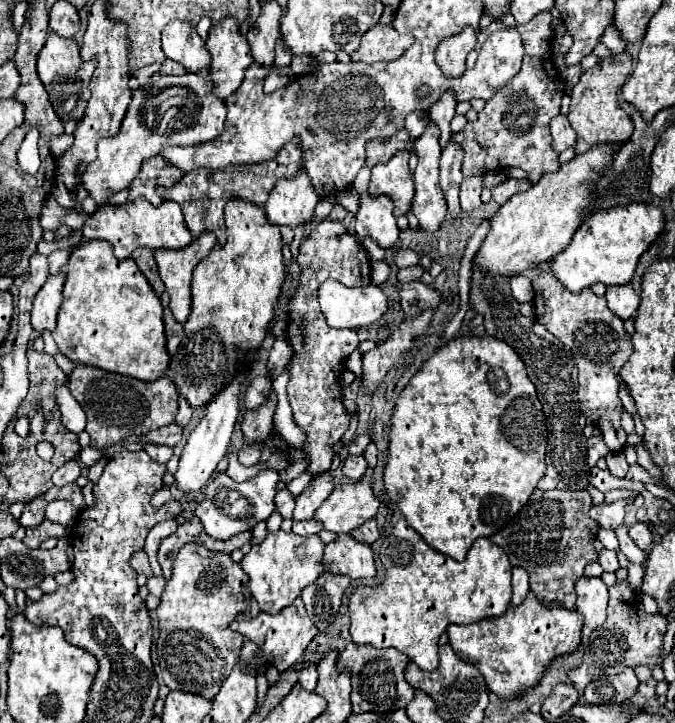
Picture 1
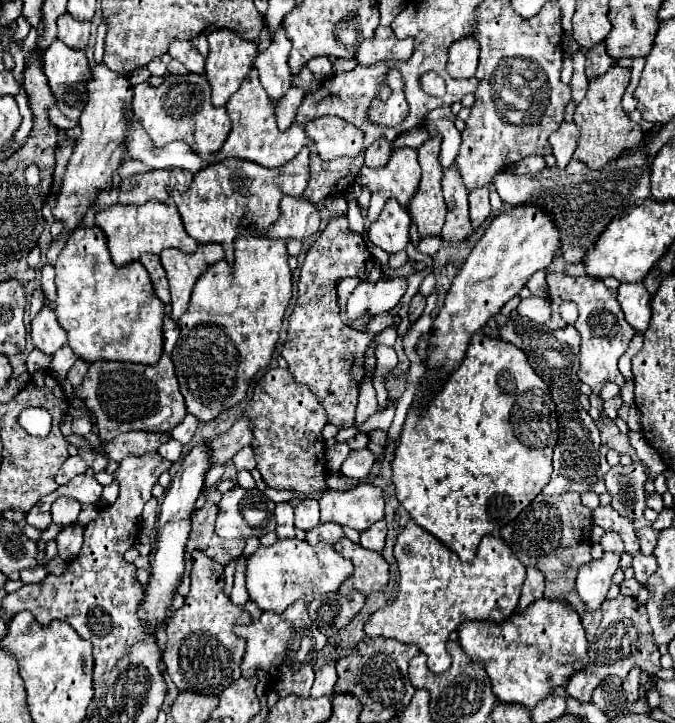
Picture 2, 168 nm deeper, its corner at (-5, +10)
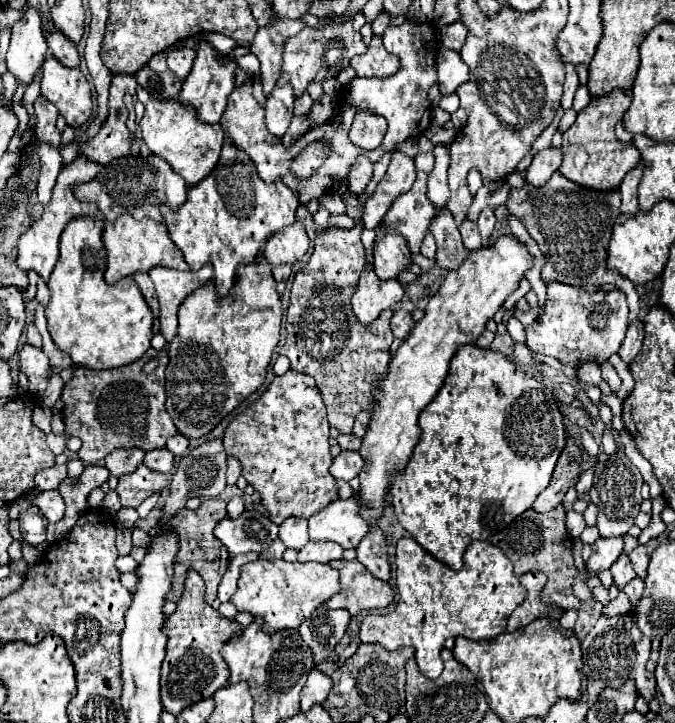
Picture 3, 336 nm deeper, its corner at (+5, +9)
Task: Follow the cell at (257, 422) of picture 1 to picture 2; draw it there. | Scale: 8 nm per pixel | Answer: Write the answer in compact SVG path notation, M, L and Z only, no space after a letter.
M242 416L226 434L220 434L218 438L214 438L212 442L212 462L214 464L226 464L240 448L244 448L246 444L250 446L254 440L252 428L248 424L250 418Z

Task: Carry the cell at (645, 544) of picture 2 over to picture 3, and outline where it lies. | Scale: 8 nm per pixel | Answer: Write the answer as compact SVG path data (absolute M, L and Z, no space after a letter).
M652 539L648 545L638 545L632 553L630 553L630 561L632 561L632 567L636 571L636 575L640 579L646 577L646 569L648 569L648 563L650 563L650 555L652 551L658 547L658 539Z

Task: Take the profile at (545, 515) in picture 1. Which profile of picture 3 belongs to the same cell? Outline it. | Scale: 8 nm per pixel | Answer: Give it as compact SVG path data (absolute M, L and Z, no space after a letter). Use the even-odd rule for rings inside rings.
M558 505L556 509L542 513L542 515L532 513L532 509L528 509L512 525L508 525L504 531L492 535L488 541L492 545L500 547L508 559L510 559L510 555L514 555L512 561L514 561L514 575L516 577L520 577L528 571L542 571L548 577L548 583L542 593L546 603L556 603L562 609L574 609L574 611L580 609L580 601L572 593L576 565L574 565L574 557L570 553L572 539L566 529L566 511L562 505ZM524 529L526 529L526 533L524 533Z

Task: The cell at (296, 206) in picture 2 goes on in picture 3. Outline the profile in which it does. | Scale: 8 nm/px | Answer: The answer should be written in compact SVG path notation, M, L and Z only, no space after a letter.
M302 223L284 227L280 233L272 235L264 247L266 261L272 267L294 265L306 255L306 251L308 251L308 235L306 235Z

